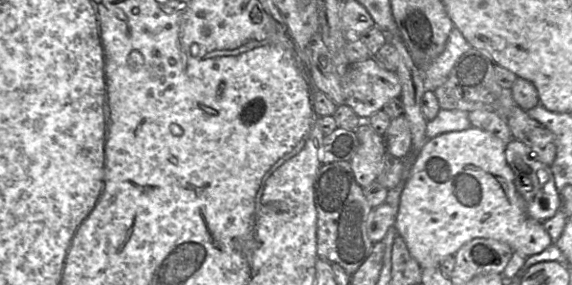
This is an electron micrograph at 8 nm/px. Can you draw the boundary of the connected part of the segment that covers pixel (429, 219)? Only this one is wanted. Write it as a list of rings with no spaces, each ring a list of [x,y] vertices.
[[[471,126],[427,139],[414,156],[394,228],[422,269],[439,267],[446,257],[455,256],[462,246],[476,238],[504,242],[513,252],[526,258],[539,254],[552,244],[543,224],[528,215],[525,201],[515,189],[513,171],[505,157],[505,146],[493,134]]]

